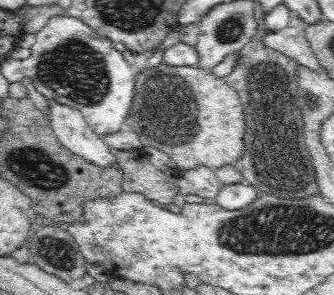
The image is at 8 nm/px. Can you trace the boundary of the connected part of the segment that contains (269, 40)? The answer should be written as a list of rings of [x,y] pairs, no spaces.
[[[293,16],[285,28],[271,31],[266,37],[266,43],[299,65],[315,69],[317,59],[306,40],[305,27],[307,26]]]

